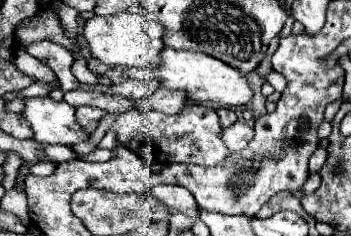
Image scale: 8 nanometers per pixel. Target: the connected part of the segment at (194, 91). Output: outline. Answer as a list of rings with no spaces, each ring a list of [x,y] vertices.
[[[164,48],[162,50],[162,66],[148,72],[148,68],[136,68],[130,66],[124,70],[124,76],[128,80],[146,80],[148,76],[160,78],[160,88],[166,90],[182,90],[186,92],[188,100],[193,103],[202,104],[210,108],[214,107],[241,107],[252,98],[252,90],[246,84],[246,78],[236,72],[232,66],[220,62],[214,56],[200,54],[196,50],[174,50],[174,48]]]

